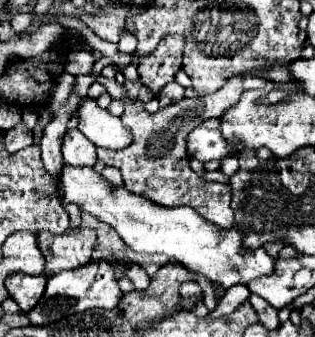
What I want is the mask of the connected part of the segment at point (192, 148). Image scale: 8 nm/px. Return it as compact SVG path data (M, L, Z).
M196 126L188 138L186 138L186 152L190 158L196 158L200 162L206 160L220 160L222 156L234 154L234 150L228 150L224 146L224 140L220 138L218 130L208 130L204 126Z

